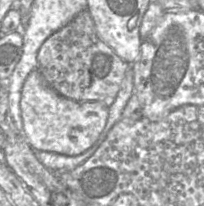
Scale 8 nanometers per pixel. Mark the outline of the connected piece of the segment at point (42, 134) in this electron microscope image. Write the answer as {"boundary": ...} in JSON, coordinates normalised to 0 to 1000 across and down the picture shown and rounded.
{"boundary":[[[181,335],[162,340],[118,398],[98,529],[113,650],[172,733],[348,757],[402,748],[480,680],[529,573],[529,519],[505,495],[377,495],[319,476],[230,408]]]}

